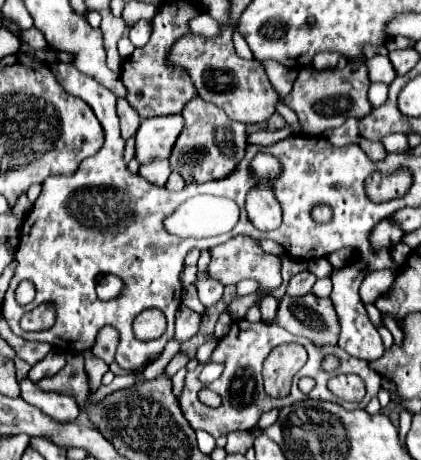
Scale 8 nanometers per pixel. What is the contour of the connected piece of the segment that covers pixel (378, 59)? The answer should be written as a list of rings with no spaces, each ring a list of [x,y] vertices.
[[[376,55],[376,57],[368,59],[366,67],[368,67],[370,83],[392,83],[396,77],[390,59],[384,55]]]

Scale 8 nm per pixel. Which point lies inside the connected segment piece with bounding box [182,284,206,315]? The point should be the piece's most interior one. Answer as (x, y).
(191, 301)

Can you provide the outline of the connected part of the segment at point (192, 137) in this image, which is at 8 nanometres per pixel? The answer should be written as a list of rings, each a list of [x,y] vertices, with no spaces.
[[[192,97],[192,101],[186,103],[182,117],[184,129],[180,133],[180,139],[176,139],[176,145],[170,155],[172,171],[180,173],[186,185],[192,185],[192,181],[204,183],[228,177],[228,173],[232,173],[232,169],[236,169],[236,165],[246,155],[248,147],[246,125],[228,119],[228,115],[222,109],[202,101],[200,97]]]

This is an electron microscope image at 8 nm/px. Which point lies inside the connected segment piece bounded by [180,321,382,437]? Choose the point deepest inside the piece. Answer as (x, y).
(242, 351)

